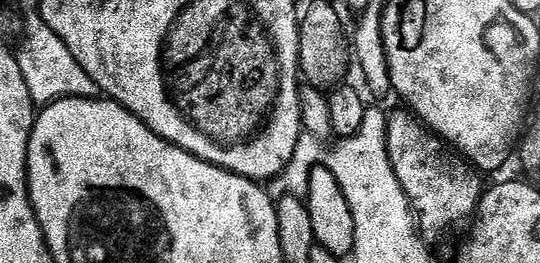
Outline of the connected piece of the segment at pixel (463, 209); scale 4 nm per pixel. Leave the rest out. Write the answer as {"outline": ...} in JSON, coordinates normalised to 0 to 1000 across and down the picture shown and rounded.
{"outline":[[[746,426],[717,433],[715,612],[726,635],[731,700],[741,700],[754,776],[770,814],[774,867],[787,920],[802,924],[828,871],[841,867],[850,840],[865,844],[880,814],[893,745],[891,662],[878,650],[876,631],[819,525],[809,521],[769,430]]]}

